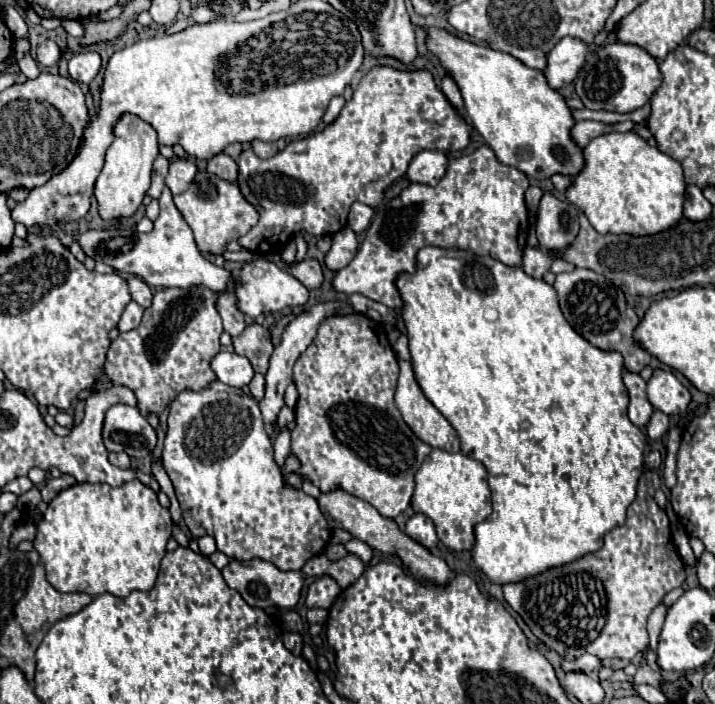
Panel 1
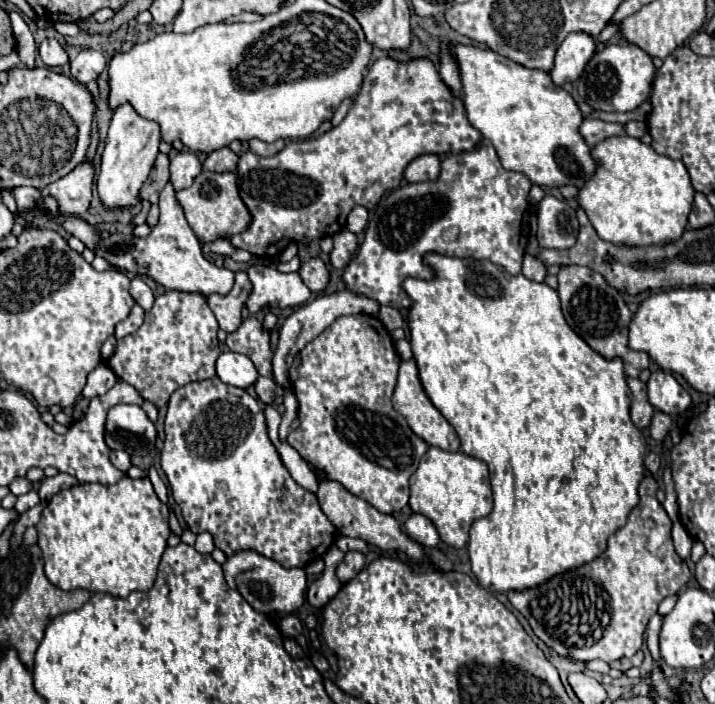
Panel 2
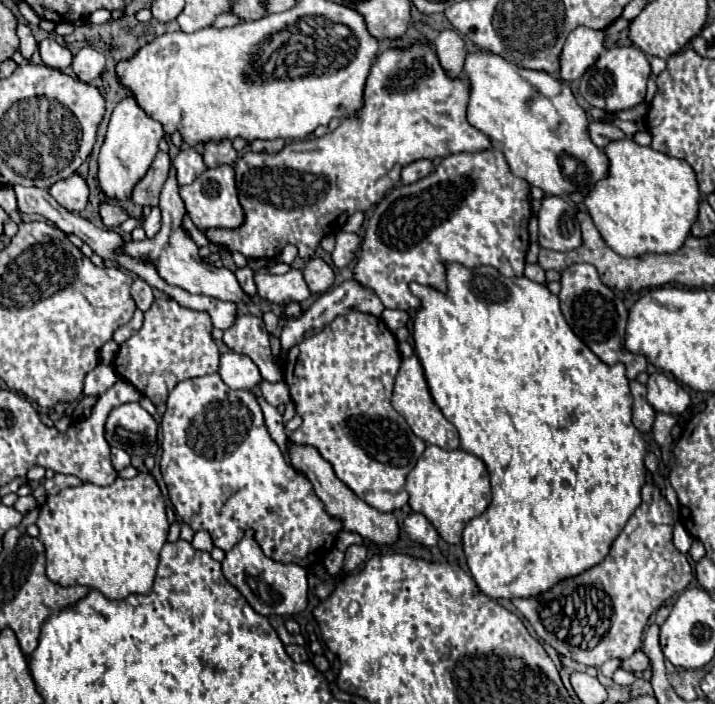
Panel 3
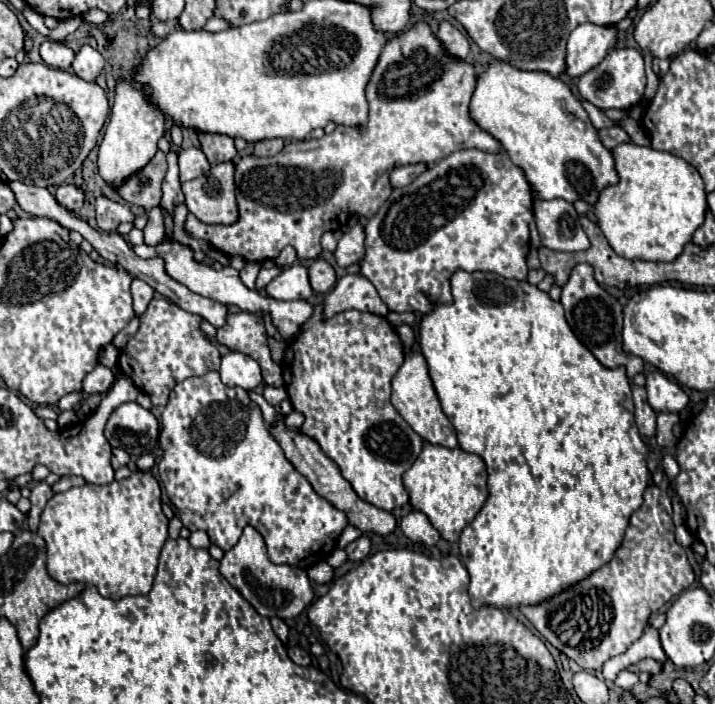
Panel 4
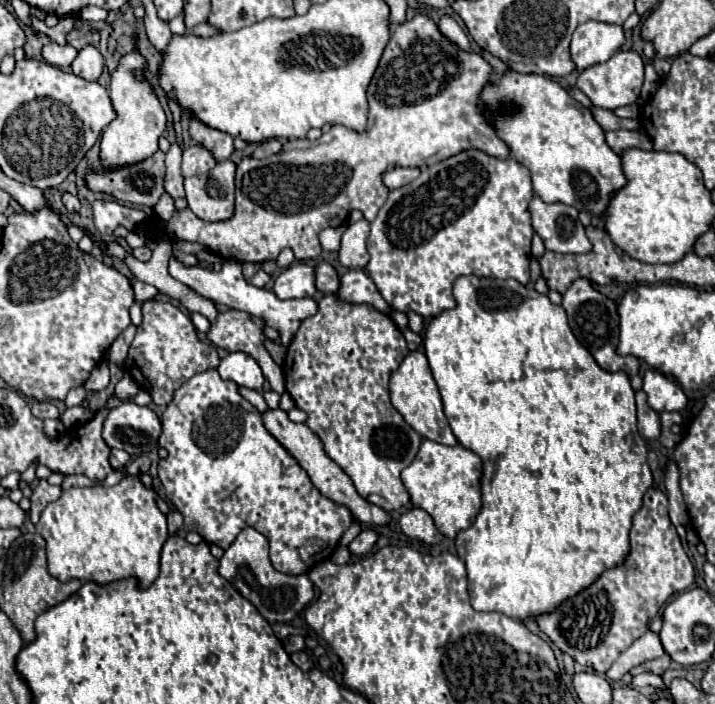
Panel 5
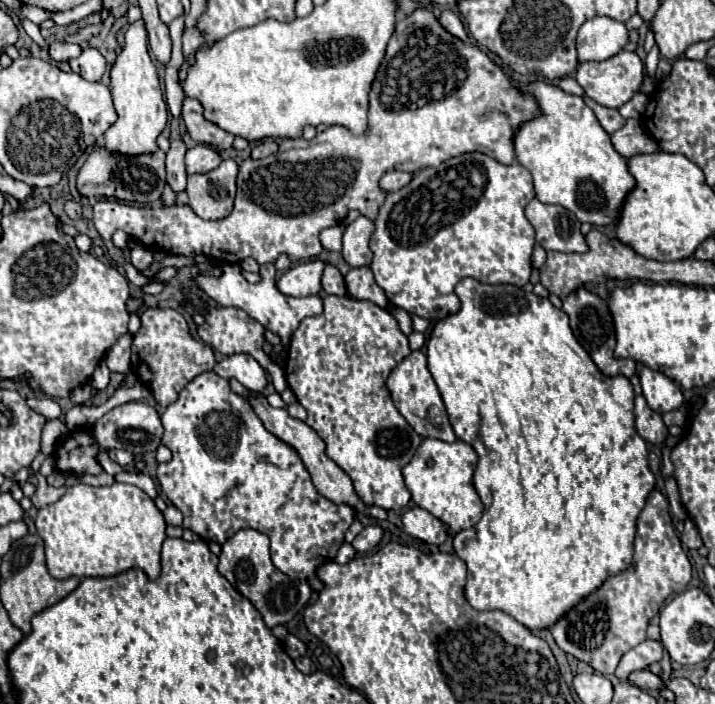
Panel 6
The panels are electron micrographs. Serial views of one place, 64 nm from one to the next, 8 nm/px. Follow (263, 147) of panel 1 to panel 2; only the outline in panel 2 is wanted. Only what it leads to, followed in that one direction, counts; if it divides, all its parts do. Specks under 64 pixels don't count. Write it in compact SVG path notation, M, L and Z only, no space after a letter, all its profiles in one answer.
M252 140L252 142L250 142L250 150L252 150L254 154L258 154L258 156L274 156L274 154L278 154L282 148L284 148L284 140L276 140L276 142L272 142L272 144L266 144L266 142L262 142L262 140Z

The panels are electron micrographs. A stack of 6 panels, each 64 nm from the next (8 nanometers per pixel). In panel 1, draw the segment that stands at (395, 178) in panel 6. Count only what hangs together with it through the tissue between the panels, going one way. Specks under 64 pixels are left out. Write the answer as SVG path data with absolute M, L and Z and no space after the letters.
M424 150L414 156L408 168L408 178L412 182L436 186L444 178L444 172L448 170L448 156L438 150Z

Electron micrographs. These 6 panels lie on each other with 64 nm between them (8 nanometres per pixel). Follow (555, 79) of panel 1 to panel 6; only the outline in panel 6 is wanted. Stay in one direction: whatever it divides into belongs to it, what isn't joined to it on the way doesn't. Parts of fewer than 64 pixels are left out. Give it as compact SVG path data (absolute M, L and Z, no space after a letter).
M596 16L584 22L576 36L578 62L602 62L618 54L628 42L628 30L622 22Z

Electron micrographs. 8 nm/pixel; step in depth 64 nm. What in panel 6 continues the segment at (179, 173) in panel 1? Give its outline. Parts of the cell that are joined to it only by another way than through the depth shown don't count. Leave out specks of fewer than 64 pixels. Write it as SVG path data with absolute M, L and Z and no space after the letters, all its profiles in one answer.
M196 144L194 148L190 148L186 152L186 172L198 174L198 172L210 172L214 170L218 164L222 162L222 156L218 152L214 152L210 146L206 144Z

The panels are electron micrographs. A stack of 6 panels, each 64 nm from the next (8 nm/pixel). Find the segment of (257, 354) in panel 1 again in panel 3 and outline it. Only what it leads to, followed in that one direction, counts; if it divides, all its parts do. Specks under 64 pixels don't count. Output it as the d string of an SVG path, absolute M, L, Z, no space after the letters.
M246 314L236 318L234 326L224 330L224 344L240 354L246 354L252 358L252 362L260 368L260 374L264 380L278 382L280 380L280 368L274 364L274 356L270 352L268 332L260 318Z

